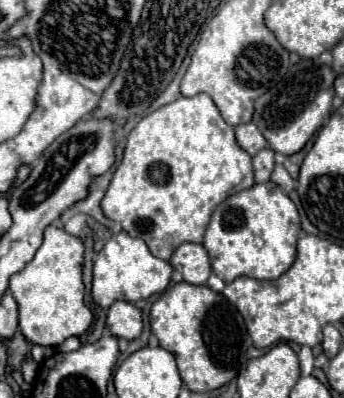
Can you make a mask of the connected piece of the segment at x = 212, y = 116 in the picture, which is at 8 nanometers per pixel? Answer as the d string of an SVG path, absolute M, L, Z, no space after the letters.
M197 94L193 98L181 96L175 102L169 102L145 116L131 130L123 160L109 182L109 188L101 200L101 208L103 214L109 220L119 222L129 236L145 240L153 256L169 260L175 248L183 242L203 242L203 234L213 210L231 194L237 194L251 186L251 156L237 146L233 126L229 126L221 118L213 100L207 94Z

